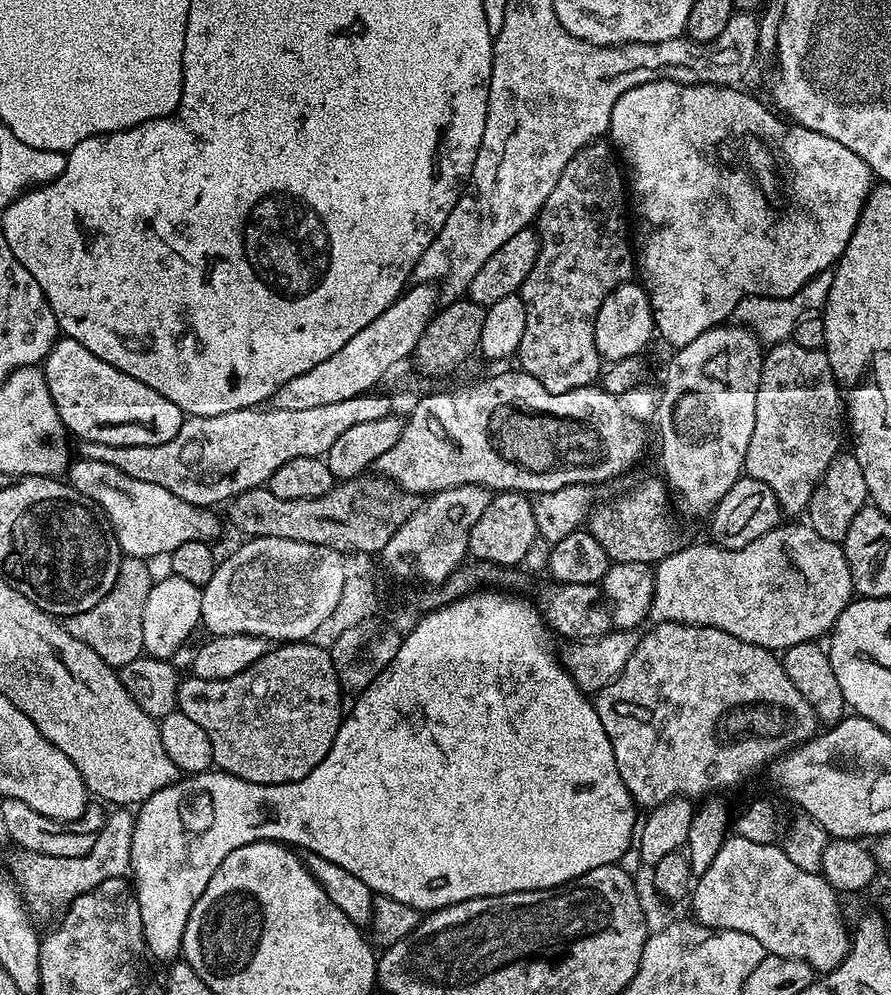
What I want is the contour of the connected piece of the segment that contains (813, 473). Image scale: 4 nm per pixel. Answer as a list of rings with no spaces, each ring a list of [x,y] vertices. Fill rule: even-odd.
[[[791,342],[771,345],[763,353],[761,381],[758,382],[754,432],[746,450],[743,471],[750,478],[764,482],[774,490],[780,511],[785,517],[796,518],[807,513],[808,503],[816,484],[826,474],[830,462],[841,455],[840,439],[846,436],[846,409],[840,387],[832,373],[828,355],[823,350],[806,350]]]

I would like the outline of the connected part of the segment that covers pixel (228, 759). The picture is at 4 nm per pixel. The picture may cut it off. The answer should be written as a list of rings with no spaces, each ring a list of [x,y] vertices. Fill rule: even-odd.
[[[284,642],[273,647],[242,674],[221,680],[201,680],[189,675],[181,679],[176,707],[186,718],[198,722],[210,738],[212,762],[219,771],[255,784],[289,784],[298,782],[326,758],[340,729],[341,684],[329,649],[309,642]]]

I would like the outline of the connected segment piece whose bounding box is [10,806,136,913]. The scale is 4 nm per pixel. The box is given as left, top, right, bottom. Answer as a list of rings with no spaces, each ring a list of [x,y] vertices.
[[[120,806],[107,813],[103,826],[96,833],[92,850],[84,856],[62,858],[37,852],[17,851],[15,853],[17,856],[13,858],[12,866],[10,865],[10,876],[22,889],[22,896],[27,907],[33,913],[48,912],[51,908],[64,910],[71,904],[73,898],[94,890],[94,886],[110,878],[127,877],[132,867],[130,842],[135,825],[135,815],[127,807]]]

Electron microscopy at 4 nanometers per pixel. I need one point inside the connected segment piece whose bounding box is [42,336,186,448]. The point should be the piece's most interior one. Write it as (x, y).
(95, 401)

